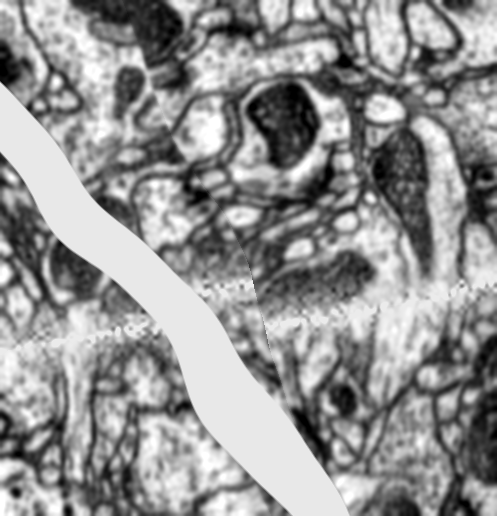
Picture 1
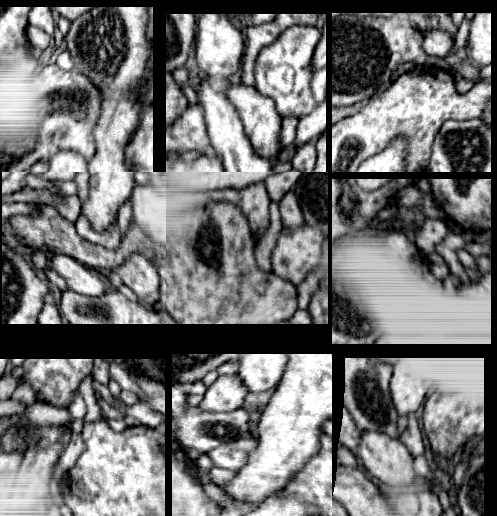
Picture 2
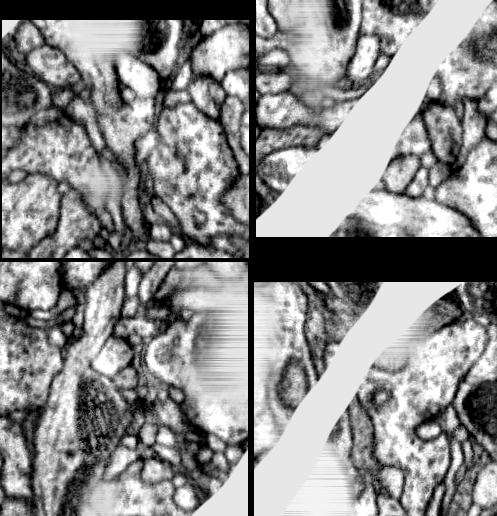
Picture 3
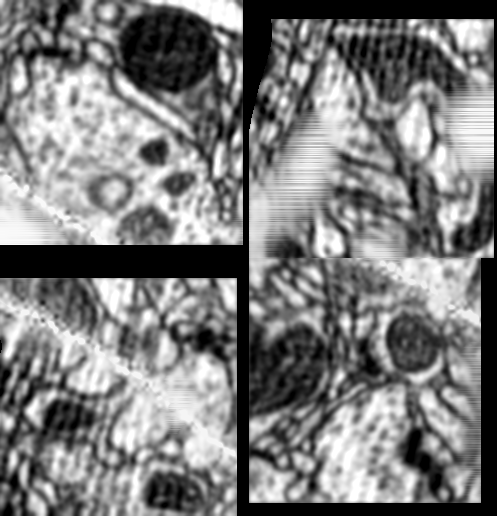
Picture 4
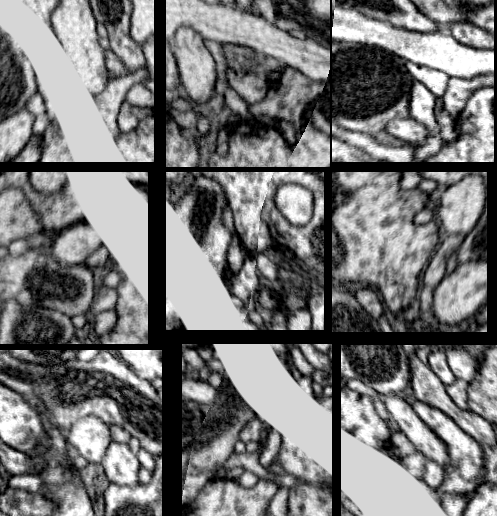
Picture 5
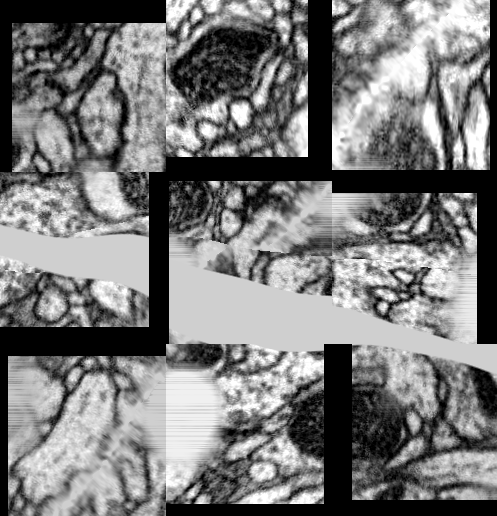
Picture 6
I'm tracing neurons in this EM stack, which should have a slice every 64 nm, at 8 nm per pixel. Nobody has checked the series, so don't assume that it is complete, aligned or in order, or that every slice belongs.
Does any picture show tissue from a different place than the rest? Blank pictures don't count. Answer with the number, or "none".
none

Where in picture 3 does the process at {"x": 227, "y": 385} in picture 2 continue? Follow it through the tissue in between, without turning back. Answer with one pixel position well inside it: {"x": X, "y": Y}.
{"x": 445, "y": 127}

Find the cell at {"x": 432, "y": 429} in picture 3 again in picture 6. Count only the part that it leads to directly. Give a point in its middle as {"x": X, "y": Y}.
{"x": 388, "y": 294}

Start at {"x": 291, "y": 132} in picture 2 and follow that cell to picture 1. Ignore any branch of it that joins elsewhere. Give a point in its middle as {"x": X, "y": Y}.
{"x": 9, "y": 447}

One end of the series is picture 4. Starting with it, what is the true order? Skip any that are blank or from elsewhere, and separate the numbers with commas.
4, 5, 2, 6, 1, 3

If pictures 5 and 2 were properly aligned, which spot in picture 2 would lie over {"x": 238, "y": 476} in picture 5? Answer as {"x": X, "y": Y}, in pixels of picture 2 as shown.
{"x": 122, "y": 421}

